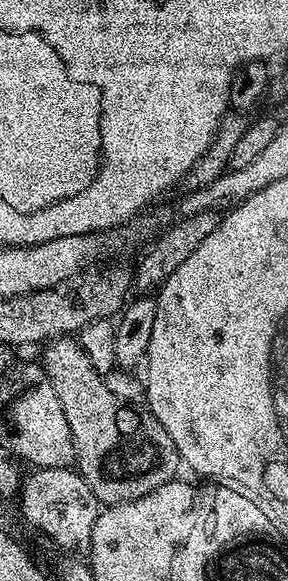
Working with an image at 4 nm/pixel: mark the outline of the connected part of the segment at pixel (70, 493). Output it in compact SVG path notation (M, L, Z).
M33 468L24 477L19 493L21 516L37 532L42 532L57 548L81 554L91 542L91 530L97 521L99 505L91 486L73 468Z

